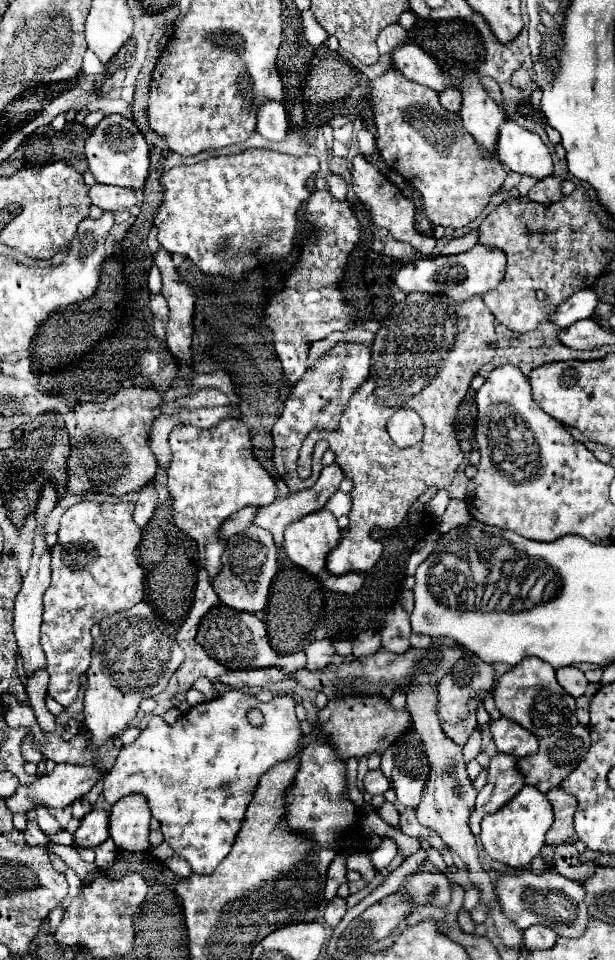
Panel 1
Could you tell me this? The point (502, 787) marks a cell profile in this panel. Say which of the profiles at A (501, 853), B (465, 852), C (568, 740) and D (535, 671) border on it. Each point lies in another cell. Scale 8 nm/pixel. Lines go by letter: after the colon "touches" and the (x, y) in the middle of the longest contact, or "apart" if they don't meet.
A: touches (498, 808)
B: touches (470, 816)
C: touches (521, 771)
D: apart

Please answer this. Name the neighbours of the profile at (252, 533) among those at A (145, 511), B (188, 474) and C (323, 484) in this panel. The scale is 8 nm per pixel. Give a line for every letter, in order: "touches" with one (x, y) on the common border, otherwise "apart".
A: apart
B: touches (221, 557)
C: touches (268, 531)

